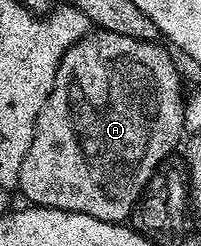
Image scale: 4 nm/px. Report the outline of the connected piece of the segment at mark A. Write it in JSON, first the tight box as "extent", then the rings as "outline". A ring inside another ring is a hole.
{"extent":[17,29,184,223],"outline":[[[101,29],[91,30],[78,43],[72,44],[64,53],[60,65],[56,69],[56,81],[52,93],[48,93],[48,101],[40,109],[34,126],[32,145],[28,145],[28,153],[18,170],[17,190],[22,190],[22,195],[27,204],[36,207],[51,207],[84,213],[88,217],[96,217],[100,221],[109,223],[126,223],[131,218],[132,212],[142,191],[148,185],[152,173],[165,159],[171,158],[174,146],[179,143],[184,135],[182,125],[182,109],[184,94],[182,95],[182,79],[174,68],[174,59],[161,47],[161,42],[136,37],[124,37],[124,33],[112,33]]]}

